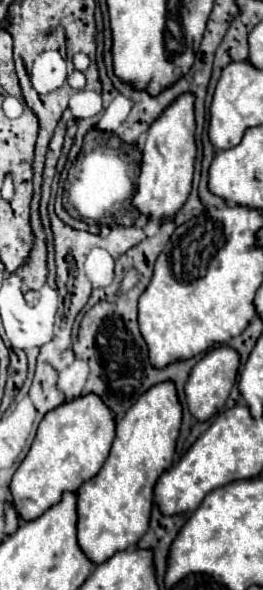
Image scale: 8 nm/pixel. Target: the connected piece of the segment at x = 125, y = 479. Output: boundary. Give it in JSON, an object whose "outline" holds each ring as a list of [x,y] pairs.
{"outline":[[[171,383],[151,387],[151,391],[119,419],[111,453],[101,471],[79,487],[77,545],[93,565],[101,565],[111,555],[135,547],[147,531],[153,507],[153,487],[159,475],[173,463],[181,413],[181,403]]]}

